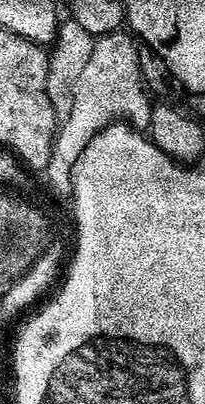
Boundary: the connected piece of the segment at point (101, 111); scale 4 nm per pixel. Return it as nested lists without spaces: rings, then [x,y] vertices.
[[[120,29],[101,34],[95,40],[92,54],[76,84],[70,116],[57,128],[56,138],[52,142],[50,163],[44,168],[44,175],[51,187],[64,197],[69,196],[72,191],[74,163],[94,135],[121,119],[142,129],[150,124],[153,104],[144,91],[142,61],[137,46],[139,47],[139,44],[135,38]]]

